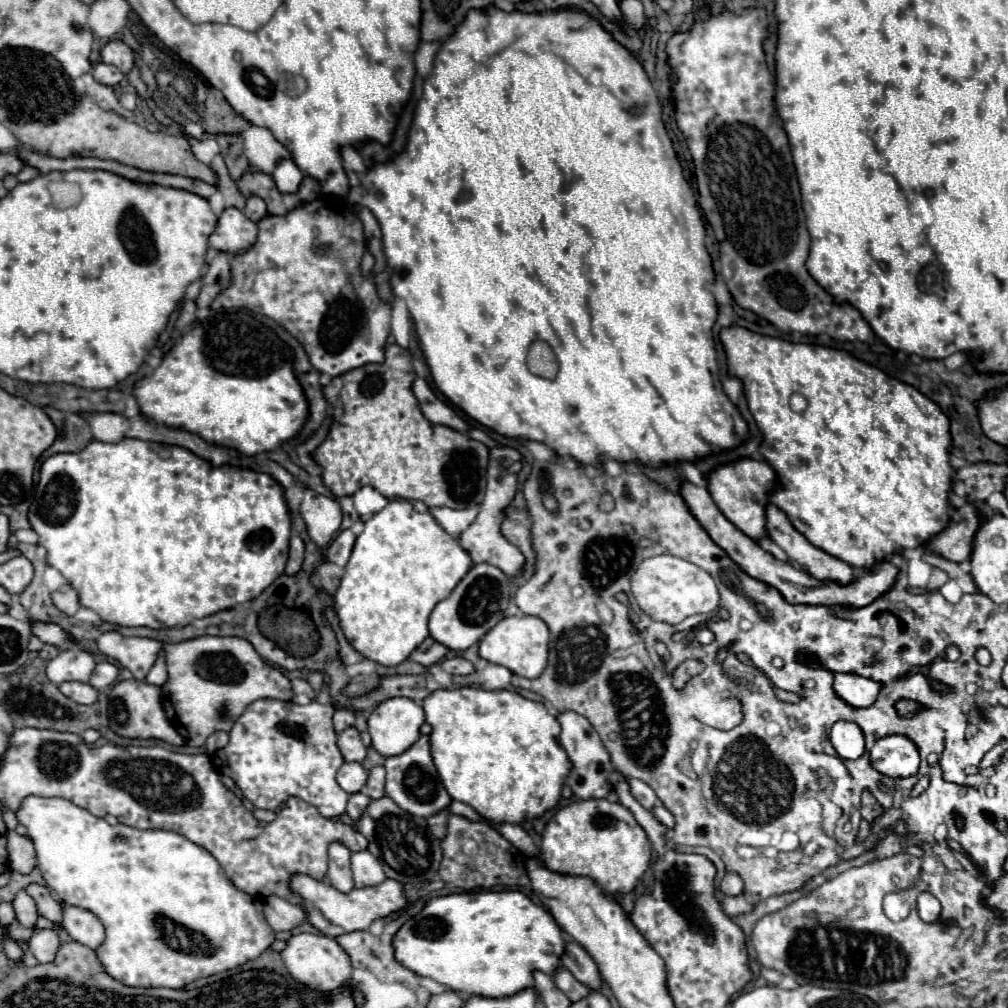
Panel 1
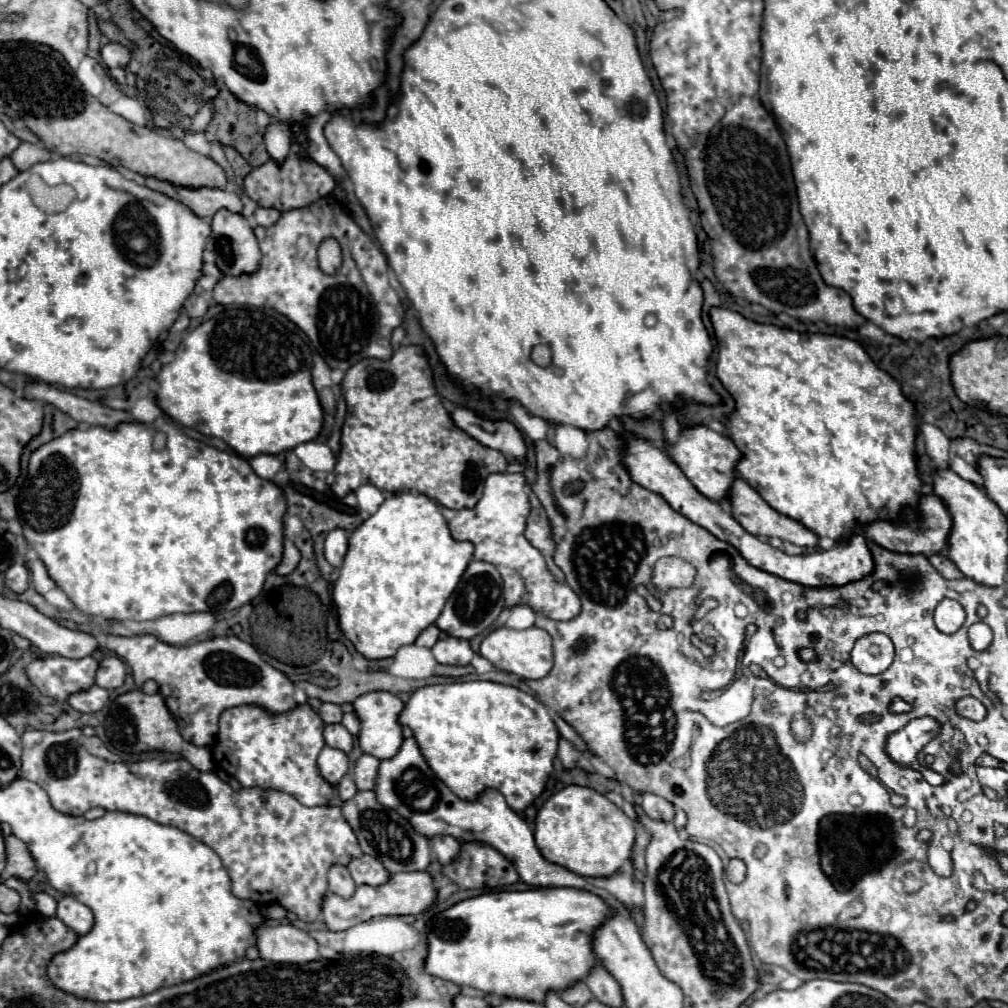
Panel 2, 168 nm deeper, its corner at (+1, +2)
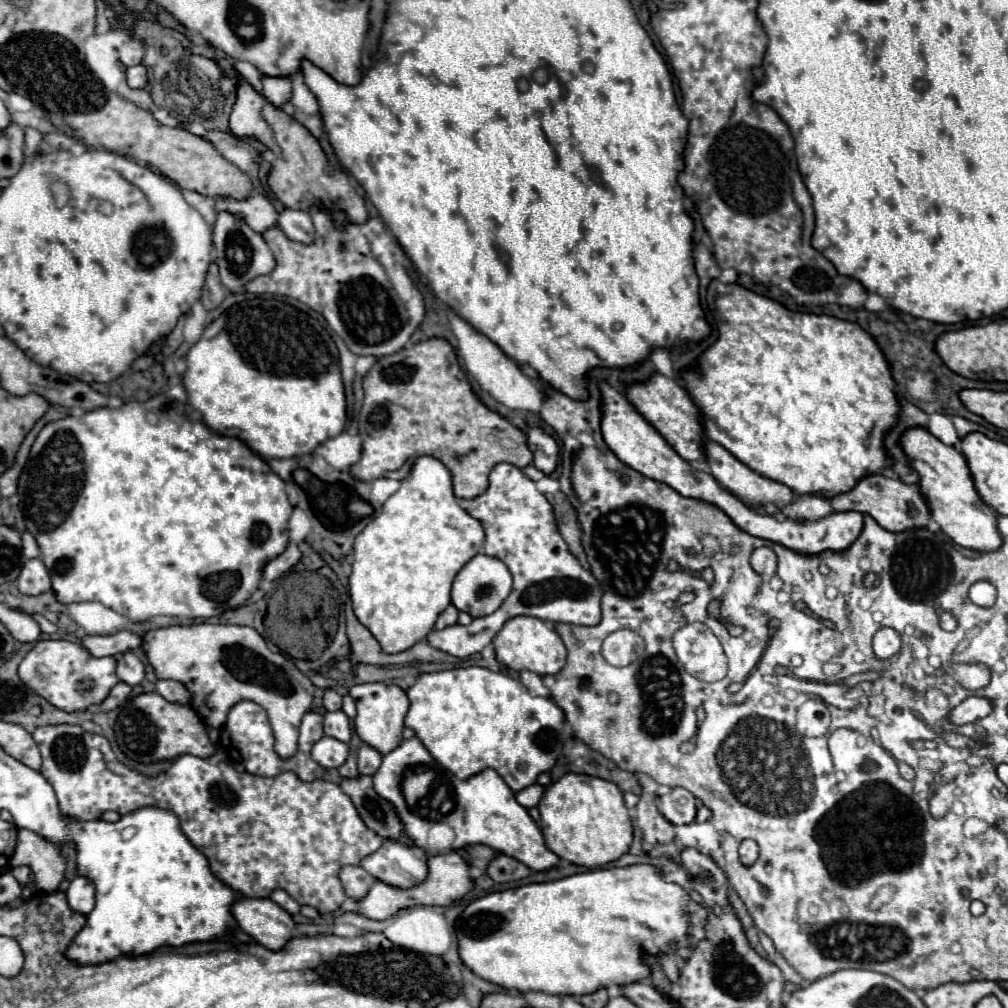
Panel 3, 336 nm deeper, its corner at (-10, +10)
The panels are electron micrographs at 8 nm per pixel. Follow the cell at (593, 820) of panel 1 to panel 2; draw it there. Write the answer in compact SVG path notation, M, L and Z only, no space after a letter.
M565 786L545 800L535 818L535 842L545 860L585 878L611 876L631 856L635 824L605 794L585 786Z

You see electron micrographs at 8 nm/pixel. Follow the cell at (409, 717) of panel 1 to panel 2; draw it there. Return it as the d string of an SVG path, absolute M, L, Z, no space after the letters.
M367 692L353 702L353 708L355 708L355 716L361 722L361 732L357 736L361 750L365 754L371 754L371 756L379 758L379 760L393 758L397 754L401 742L403 742L401 726L397 722L397 718L403 710L403 702L391 692Z

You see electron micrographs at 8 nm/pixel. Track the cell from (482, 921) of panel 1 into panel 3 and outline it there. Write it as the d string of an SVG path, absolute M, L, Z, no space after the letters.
M636 864L636 866L626 866L626 868L600 868L600 870L590 870L590 872L582 872L582 874L574 874L574 876L566 876L554 882L542 882L542 884L526 884L526 886L518 886L512 890L504 890L504 892L490 892L478 900L474 900L472 904L468 904L462 910L462 916L456 920L456 936L458 936L458 954L462 958L462 962L480 978L494 982L498 986L504 988L514 988L518 992L546 992L546 994L558 994L558 996L582 996L582 994L590 994L598 988L606 988L610 984L630 984L636 982L640 978L650 976L650 970L646 964L640 962L640 954L650 952L650 954L658 954L658 952L670 952L676 946L688 946L688 936L686 936L686 928L690 926L690 920L686 916L684 904L690 900L690 896L678 886L678 884L668 884L662 880L662 876L658 876L658 868L656 866L648 866L648 864Z

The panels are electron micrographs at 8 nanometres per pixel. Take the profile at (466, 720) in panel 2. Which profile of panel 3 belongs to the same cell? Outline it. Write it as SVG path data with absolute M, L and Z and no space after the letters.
M478 666L452 668L418 676L418 682L408 688L406 694L410 698L410 710L404 724L416 732L432 758L460 780L468 780L486 768L494 768L514 792L520 792L536 784L538 774L548 772L562 752L562 728L566 724L562 710L550 698L532 696L520 680L508 674L490 672L488 668Z

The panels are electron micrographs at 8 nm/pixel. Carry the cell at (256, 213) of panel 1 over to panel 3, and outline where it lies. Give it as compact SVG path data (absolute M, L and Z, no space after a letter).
M284 208L278 214L278 226L280 230L298 242L312 242L314 238L314 226L312 226L312 218L308 212L304 210L290 210Z

